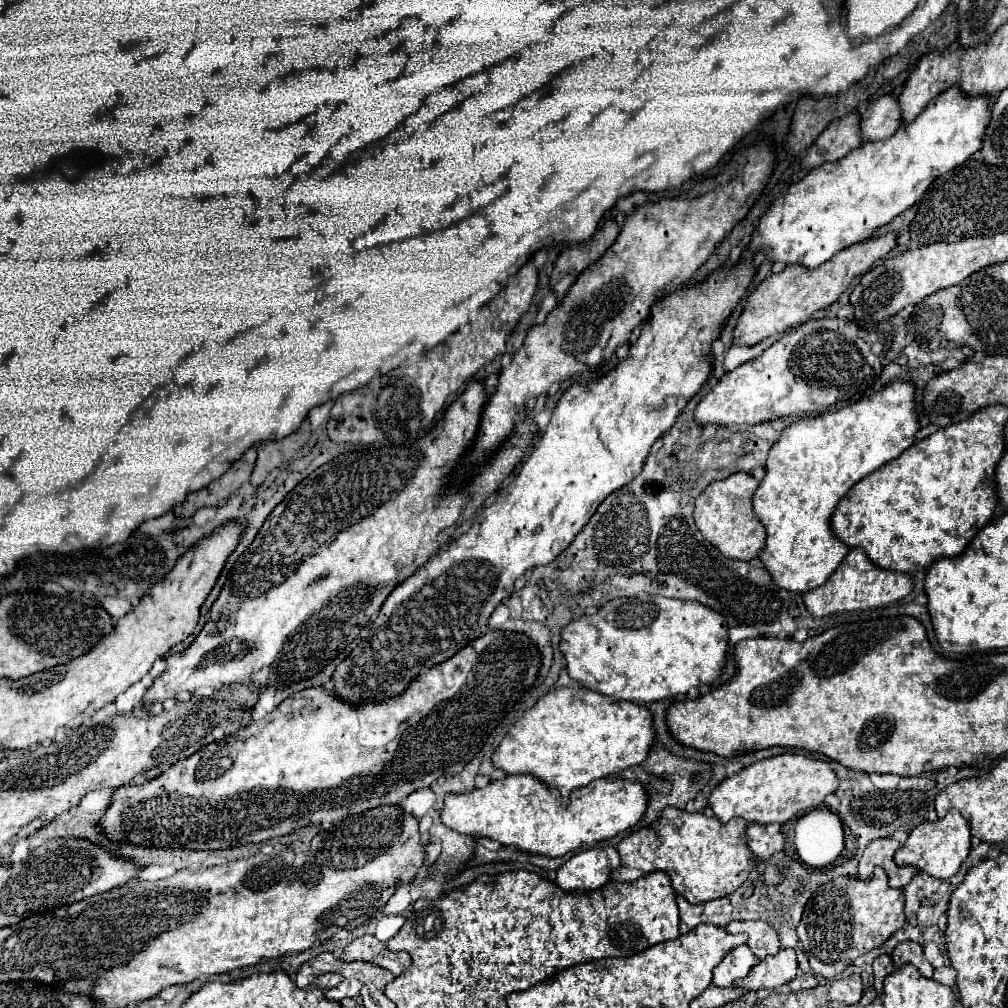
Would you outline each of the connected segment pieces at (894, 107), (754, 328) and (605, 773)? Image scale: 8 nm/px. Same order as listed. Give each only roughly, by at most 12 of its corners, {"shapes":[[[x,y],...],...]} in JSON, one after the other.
{"shapes":[[[881,95],[861,115],[863,141],[889,139],[901,127],[895,95]],[[865,239],[813,271],[785,267],[747,297],[733,343],[757,345],[833,305],[897,245]],[[559,687],[513,725],[495,767],[567,797],[639,765],[653,713]]]}

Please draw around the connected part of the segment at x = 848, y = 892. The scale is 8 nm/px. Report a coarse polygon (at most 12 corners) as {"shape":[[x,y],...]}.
{"shape":[[885,869],[817,887],[797,927],[813,973],[837,977],[905,923]]}

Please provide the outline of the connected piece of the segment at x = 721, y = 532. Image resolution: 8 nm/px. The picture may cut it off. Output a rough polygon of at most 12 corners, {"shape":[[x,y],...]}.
{"shape":[[735,473],[695,505],[701,535],[739,561],[765,549],[759,481]]}

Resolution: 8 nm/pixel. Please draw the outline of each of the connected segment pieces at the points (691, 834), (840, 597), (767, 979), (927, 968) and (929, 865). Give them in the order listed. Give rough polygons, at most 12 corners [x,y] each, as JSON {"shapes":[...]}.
{"shapes":[[[667,807],[619,843],[611,879],[665,871],[693,905],[759,863],[745,819]],[[851,549],[803,601],[813,617],[883,607],[913,591],[909,573]],[[793,949],[759,961],[741,989],[775,989],[797,977]],[[915,941],[899,943],[893,951],[895,967],[913,963],[925,977],[933,967]],[[957,809],[919,823],[895,853],[937,879],[959,871],[971,849]]]}

